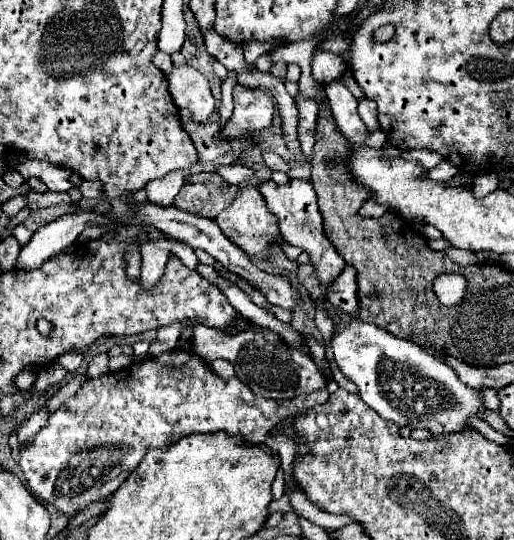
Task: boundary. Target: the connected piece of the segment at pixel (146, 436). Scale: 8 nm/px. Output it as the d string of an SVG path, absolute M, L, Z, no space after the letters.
M166 351L158 357L132 363L130 367L108 373L96 379L86 379L84 385L78 389L76 395L72 395L58 411L52 413L48 419L48 425L40 429L30 443L20 443L20 469L24 477L28 479L30 491L44 503L54 505L64 515L72 517L84 507L90 507L92 503L98 503L102 499L108 499L122 483L124 479L140 465L140 459L152 449L166 451L176 441L180 441L186 435L192 433L216 433L226 431L228 435L242 435L246 441L252 443L266 443L272 451L280 455L282 467L286 471L286 483L294 485L292 473L292 461L296 459L296 445L294 445L294 431L288 425L284 431L278 431L276 437L270 435L272 427L280 421L296 413L308 411L318 403L328 401L328 389L320 389L308 395L298 395L296 399L264 399L252 393L248 385L240 383L240 379L232 377L228 381L216 377L210 367L196 355L188 351Z

